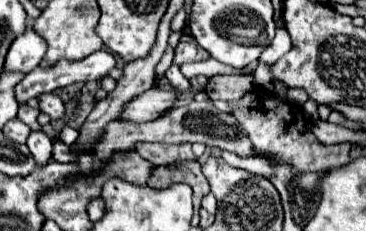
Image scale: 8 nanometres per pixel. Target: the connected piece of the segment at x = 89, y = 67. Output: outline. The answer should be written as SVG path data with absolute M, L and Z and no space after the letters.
M100 49L90 57L84 57L82 61L58 61L50 69L36 67L16 85L16 99L18 103L26 103L32 97L38 97L42 93L52 93L72 83L102 79L108 75L110 69L114 69L114 65L116 65L114 55Z

